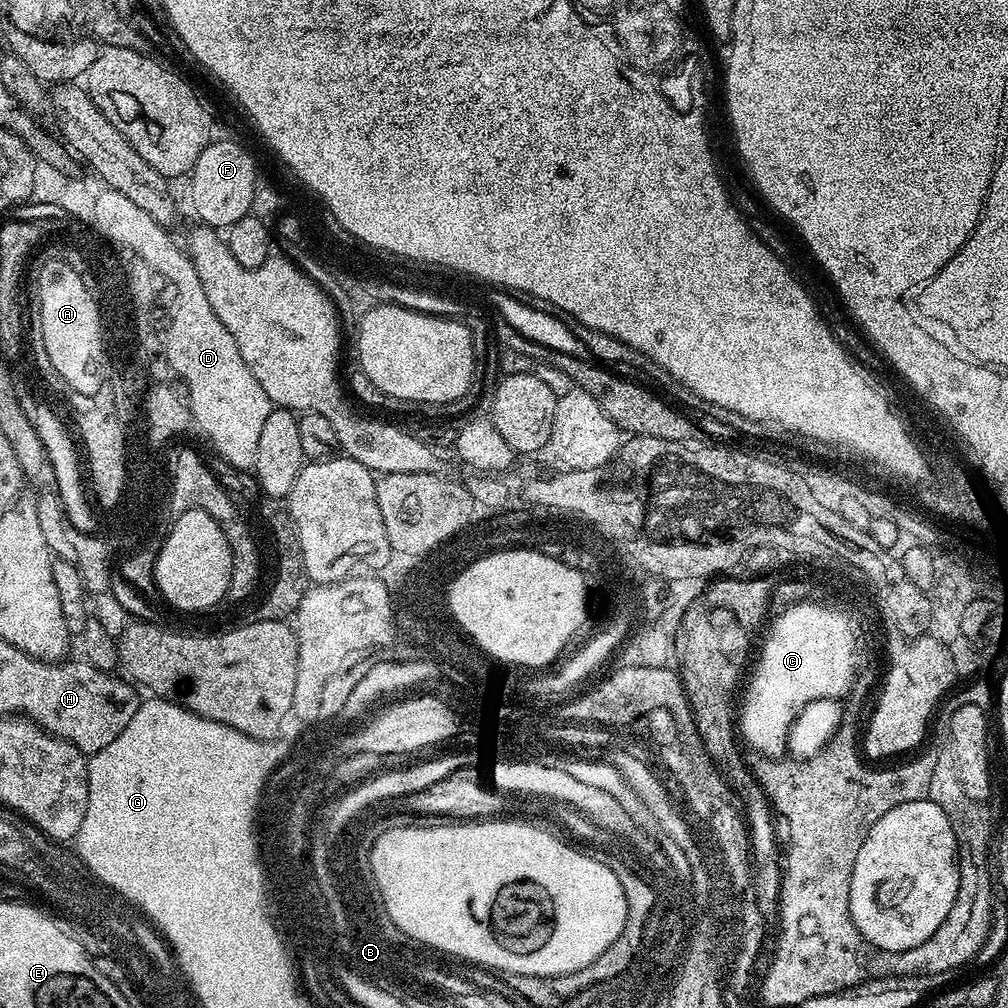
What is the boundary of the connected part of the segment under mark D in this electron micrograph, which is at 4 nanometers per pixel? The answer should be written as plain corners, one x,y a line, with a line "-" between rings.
108,187
108,196
99,196
96,203
96,220
108,232
108,242
121,249
129,248
131,255
146,262
157,277
165,276
178,296
175,328
172,328
171,358
177,359
177,368
188,376
192,385
192,399
196,413
191,415
195,427
216,447
216,452
232,468
255,469
258,458
258,438
262,425
270,418
272,399
258,386
258,378
250,374
250,366
238,354
238,342
218,322
206,290
194,270
194,262
183,247
172,241
172,232
163,228
146,210
141,210
126,194

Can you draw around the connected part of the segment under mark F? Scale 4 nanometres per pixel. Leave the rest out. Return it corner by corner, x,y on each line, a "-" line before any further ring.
236,139
232,142
208,144
190,173
192,180
192,208
201,225
217,230
226,230
238,218
249,215
254,202
254,190
258,183
256,160

